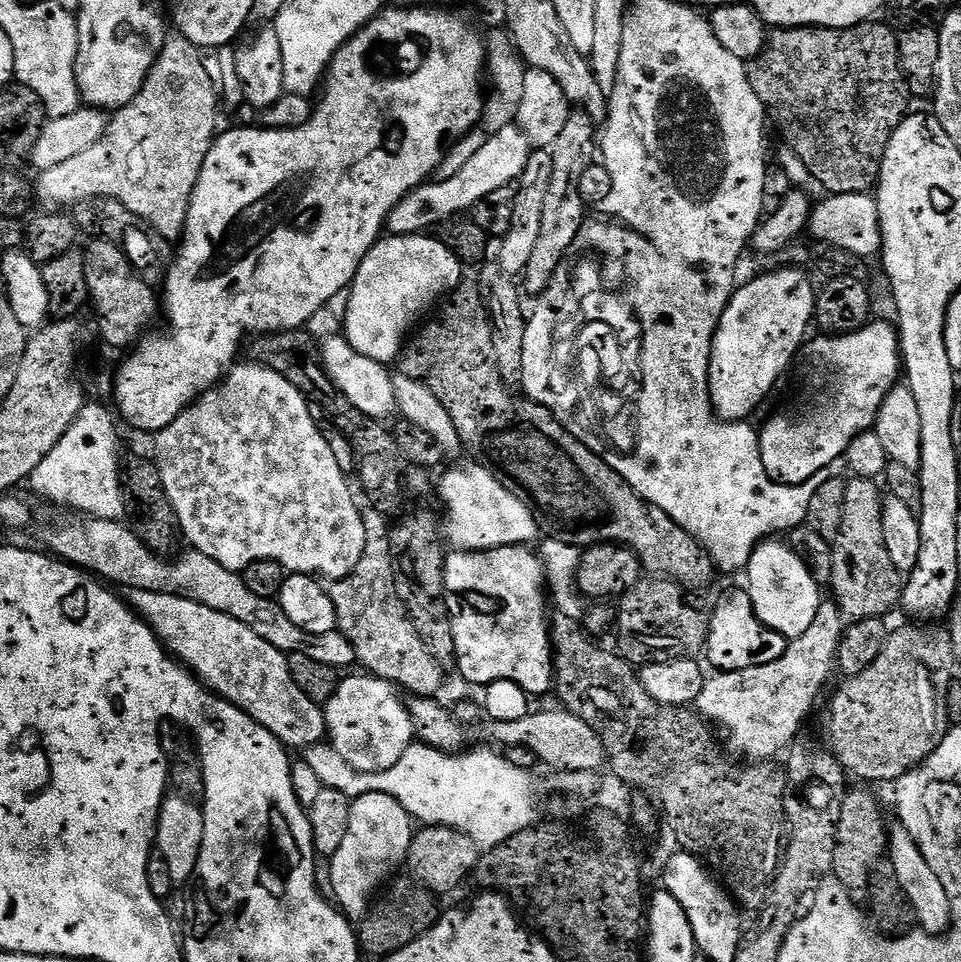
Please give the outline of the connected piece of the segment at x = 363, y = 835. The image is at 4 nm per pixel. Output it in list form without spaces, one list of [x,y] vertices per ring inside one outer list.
[[[362,794],[352,800],[346,839],[330,857],[329,864],[332,865],[328,868],[328,880],[332,883],[331,899],[349,920],[363,920],[377,893],[393,879],[391,876],[399,868],[405,867],[413,835],[412,815],[397,800],[390,798],[390,794]]]

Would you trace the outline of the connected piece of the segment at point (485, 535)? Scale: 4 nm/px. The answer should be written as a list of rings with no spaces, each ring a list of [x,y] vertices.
[[[472,462],[469,468],[450,469],[440,480],[440,496],[448,511],[446,540],[455,551],[488,552],[492,548],[528,546],[538,536],[536,519],[526,502],[518,502],[490,469],[479,462]]]

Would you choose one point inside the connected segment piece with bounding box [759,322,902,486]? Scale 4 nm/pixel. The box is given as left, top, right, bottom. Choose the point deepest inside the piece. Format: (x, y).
(849, 377)

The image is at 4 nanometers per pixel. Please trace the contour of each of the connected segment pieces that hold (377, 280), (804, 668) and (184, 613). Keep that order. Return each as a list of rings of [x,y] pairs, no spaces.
[[[385,235],[368,251],[350,285],[350,291],[347,293],[348,309],[344,312],[342,329],[344,339],[350,342],[350,346],[354,346],[354,350],[358,350],[358,354],[366,354],[366,358],[374,358],[374,362],[379,364],[391,365],[391,360],[393,363],[404,351],[413,329],[433,311],[434,306],[439,305],[455,288],[460,287],[465,279],[464,272],[465,265],[461,264],[458,257],[435,235]]]
[[[835,602],[821,603],[810,630],[806,630],[806,634],[791,641],[782,658],[766,666],[754,666],[746,670],[717,671],[713,680],[712,677],[705,679],[704,688],[694,705],[695,711],[705,721],[713,720],[718,727],[724,728],[729,746],[736,752],[745,752],[752,760],[768,760],[771,756],[778,755],[780,751],[783,753],[801,735],[799,732],[804,719],[811,714],[824,683],[831,678],[832,672],[834,673],[836,651],[840,648],[840,639],[844,636],[845,627],[846,617],[840,611],[840,607]]]
[[[131,589],[126,596],[127,603],[137,616],[141,616],[154,631],[161,644],[179,660],[201,684],[210,692],[215,692],[224,700],[241,708],[246,715],[254,718],[270,734],[274,734],[289,750],[307,750],[325,739],[328,724],[324,721],[324,709],[315,704],[294,682],[290,674],[288,656],[278,651],[266,638],[258,638],[250,626],[238,622],[238,618],[230,618],[230,614],[222,614],[218,610],[210,610],[210,606],[202,606],[202,602],[190,602],[190,598],[182,598],[174,594],[162,594],[150,590]]]

